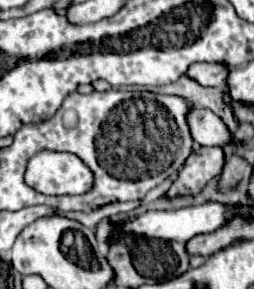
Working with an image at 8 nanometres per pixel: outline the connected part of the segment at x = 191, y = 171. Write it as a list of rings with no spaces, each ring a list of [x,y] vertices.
[[[201,148],[187,158],[185,168],[181,170],[177,182],[171,184],[167,196],[181,196],[181,194],[197,194],[215,174],[223,168],[223,150],[219,148]]]

